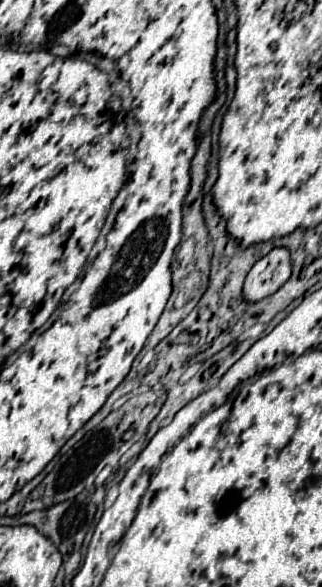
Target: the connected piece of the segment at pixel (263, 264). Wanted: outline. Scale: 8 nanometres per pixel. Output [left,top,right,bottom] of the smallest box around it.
[243,248,291,302]

